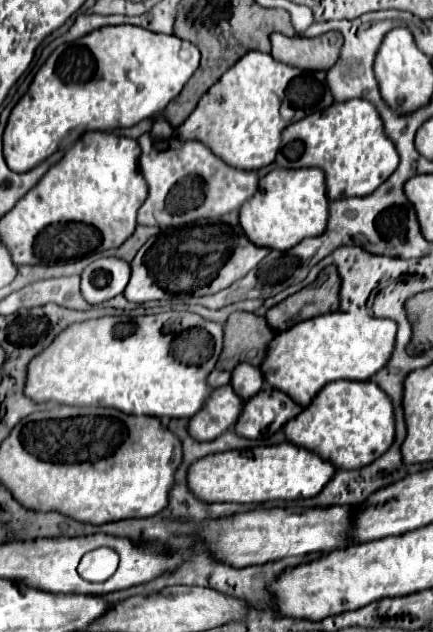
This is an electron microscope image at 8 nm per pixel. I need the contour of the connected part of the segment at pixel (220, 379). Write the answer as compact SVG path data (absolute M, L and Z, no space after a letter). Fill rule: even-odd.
M215 370L215 372L211 372L211 376L207 376L207 384L209 384L209 388L225 386L225 384L229 384L229 380L231 380L231 374L225 372L225 370Z

